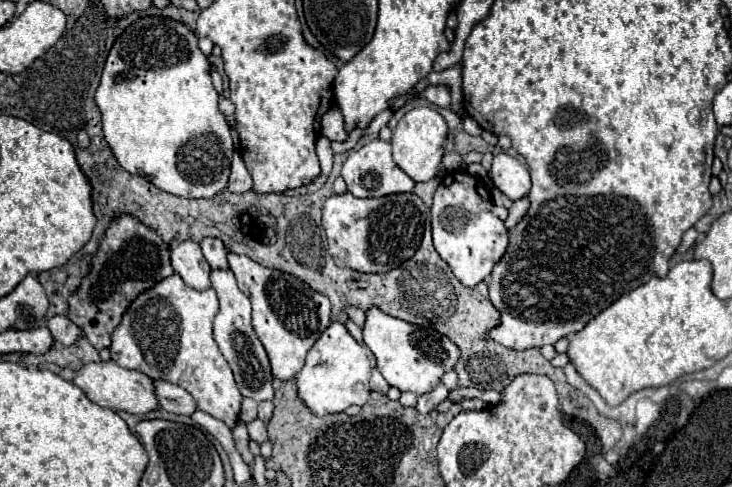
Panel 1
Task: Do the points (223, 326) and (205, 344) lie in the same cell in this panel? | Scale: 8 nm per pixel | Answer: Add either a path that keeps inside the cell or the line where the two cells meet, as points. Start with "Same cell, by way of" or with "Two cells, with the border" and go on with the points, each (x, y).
Two cells, with the border (211, 287), (216, 291), (219, 300), (219, 310), (213, 323), (214, 340), (216, 340), (222, 356), (230, 365), (236, 386), (243, 397)

